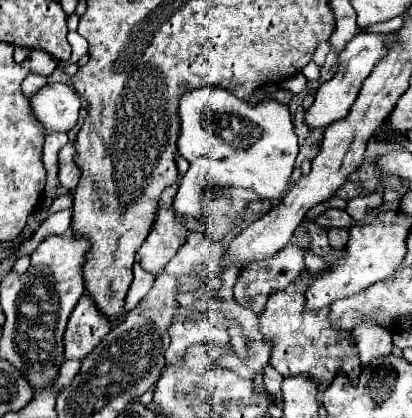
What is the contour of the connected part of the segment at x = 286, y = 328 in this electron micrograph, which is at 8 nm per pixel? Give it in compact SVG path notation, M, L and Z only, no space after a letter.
M299 277L293 285L281 291L273 291L269 295L269 301L265 305L265 311L259 317L259 329L265 341L269 341L271 347L271 359L269 363L281 373L307 373L313 381L319 385L329 385L337 373L343 369L360 370L359 356L356 357L354 347L351 347L351 333L337 333L331 329L327 313L329 309L321 309L317 313L307 313L303 309L305 305L305 283L307 277Z

